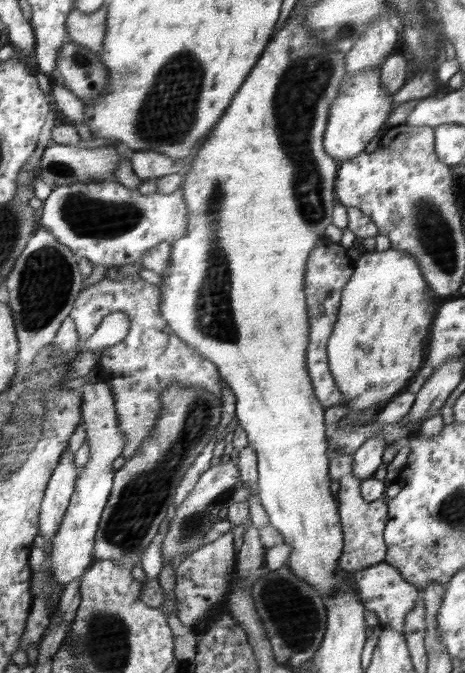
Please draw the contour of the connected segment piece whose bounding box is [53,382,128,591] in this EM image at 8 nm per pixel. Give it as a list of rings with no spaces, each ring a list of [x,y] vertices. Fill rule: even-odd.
[[[104,382],[88,383],[84,387],[84,404],[83,404],[83,420],[85,422],[87,433],[89,434],[90,459],[83,468],[81,476],[79,477],[79,485],[77,491],[73,496],[67,516],[64,519],[62,528],[59,530],[58,536],[54,542],[54,571],[55,581],[63,586],[65,591],[74,581],[82,578],[88,570],[94,566],[97,559],[95,556],[95,548],[97,545],[97,537],[100,530],[101,522],[103,521],[103,514],[107,509],[108,503],[113,495],[115,488],[115,478],[117,472],[114,471],[112,464],[123,456],[124,449],[127,448],[128,439],[127,432],[124,432],[122,423],[120,423],[120,414],[118,409],[118,399],[115,397],[114,386]]]

